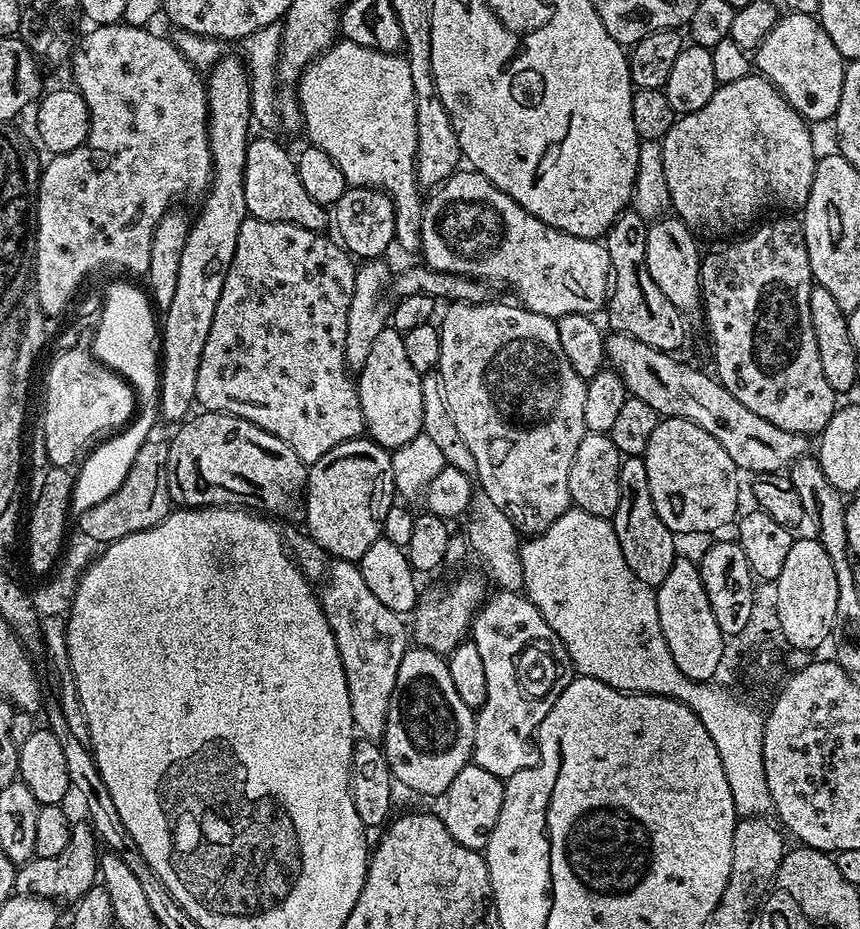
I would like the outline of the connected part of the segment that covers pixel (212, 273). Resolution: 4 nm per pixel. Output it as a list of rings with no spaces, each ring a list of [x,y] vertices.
[[[225,54],[206,76],[208,90],[208,141],[212,151],[212,182],[202,197],[204,205],[200,217],[191,221],[186,238],[186,250],[182,250],[182,263],[178,266],[178,287],[174,289],[174,302],[162,316],[162,367],[160,369],[160,416],[180,422],[193,411],[198,382],[198,362],[202,362],[202,346],[206,346],[206,334],[210,334],[210,322],[214,322],[214,310],[218,306],[218,294],[222,294],[222,282],[230,270],[234,258],[234,246],[238,246],[238,234],[242,222],[248,216],[244,193],[246,150],[250,133],[248,124],[253,123],[250,106],[250,78],[247,63],[239,55]]]

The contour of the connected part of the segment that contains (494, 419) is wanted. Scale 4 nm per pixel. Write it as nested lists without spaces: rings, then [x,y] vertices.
[[[452,302],[447,305],[448,309],[443,312],[438,320],[440,330],[440,362],[438,365],[438,375],[440,377],[440,389],[444,392],[446,410],[458,429],[458,434],[462,442],[466,442],[466,447],[470,454],[474,454],[476,463],[475,479],[478,482],[479,491],[490,494],[490,499],[494,501],[494,506],[502,510],[510,518],[510,522],[515,526],[516,531],[525,537],[531,538],[544,532],[562,514],[566,514],[572,499],[570,498],[570,462],[574,462],[574,453],[578,451],[578,442],[582,442],[585,434],[584,419],[582,418],[582,405],[586,403],[587,383],[570,366],[566,353],[562,351],[562,342],[558,339],[558,326],[551,316],[534,314],[530,309],[512,304],[461,304]]]

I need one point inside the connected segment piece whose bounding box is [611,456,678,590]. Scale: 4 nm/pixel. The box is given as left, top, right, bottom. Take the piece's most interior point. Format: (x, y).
(649, 547)

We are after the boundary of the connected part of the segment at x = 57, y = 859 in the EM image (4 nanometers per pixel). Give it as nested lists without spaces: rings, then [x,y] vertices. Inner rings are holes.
[[[87,822],[73,823],[70,842],[66,842],[62,854],[54,854],[54,858],[36,856],[28,863],[19,865],[16,873],[15,895],[37,896],[53,902],[80,900],[97,883],[98,861],[101,855],[98,837],[92,825]],[[96,844],[98,849],[96,849]]]

